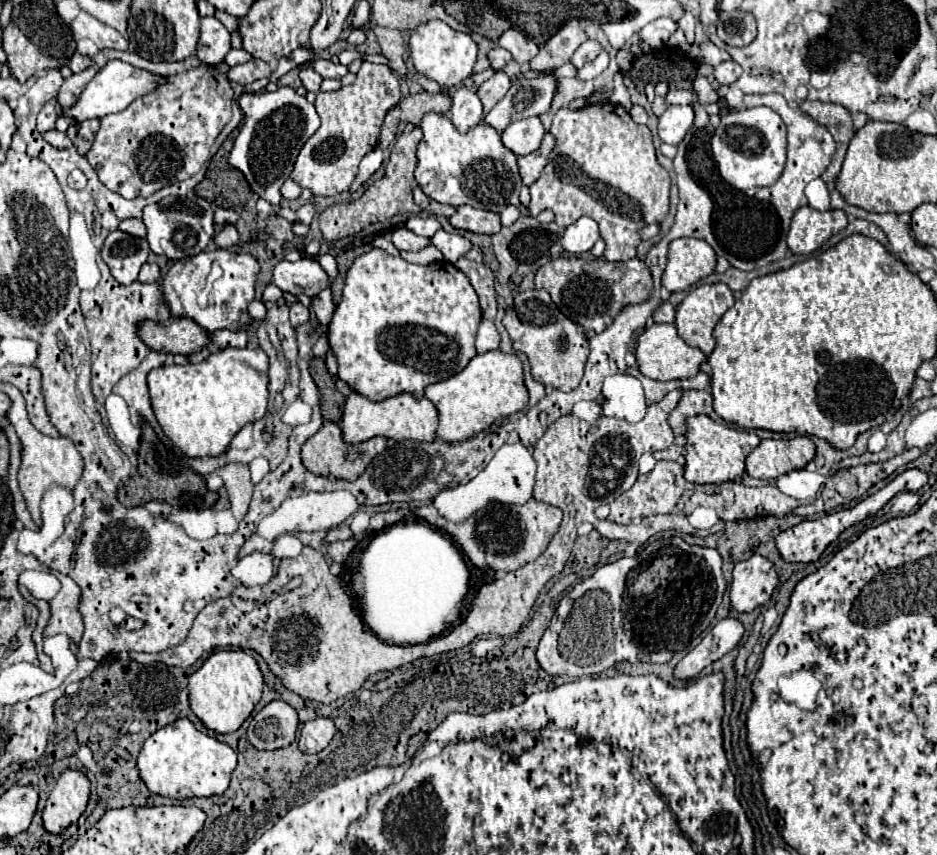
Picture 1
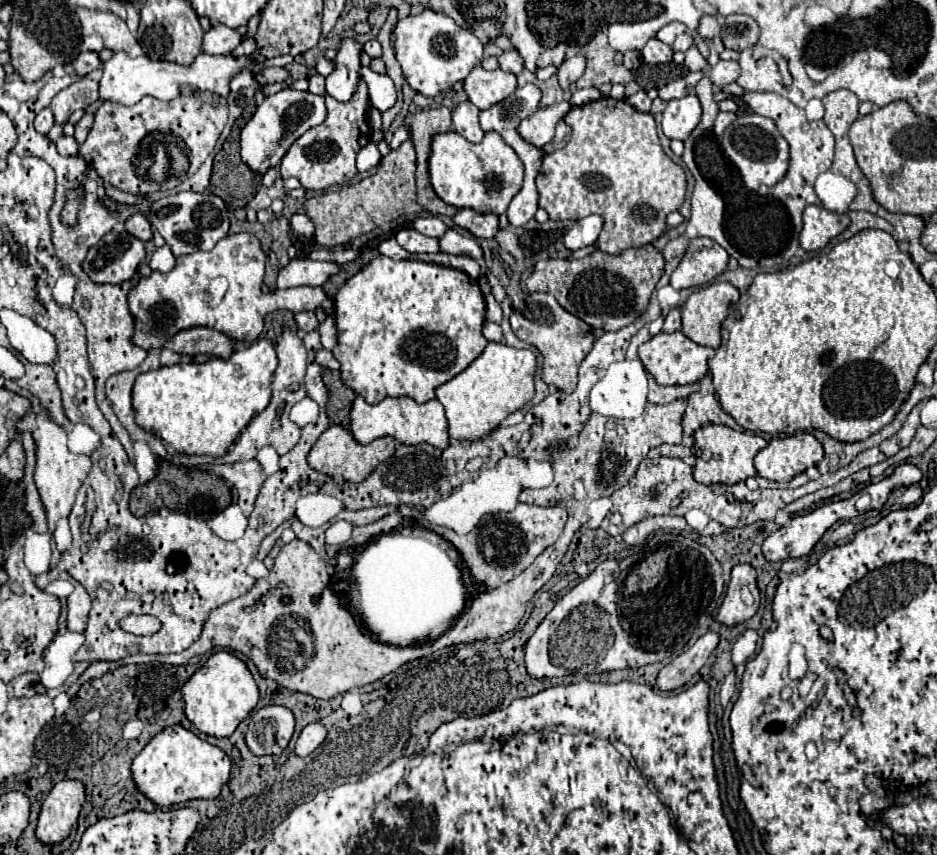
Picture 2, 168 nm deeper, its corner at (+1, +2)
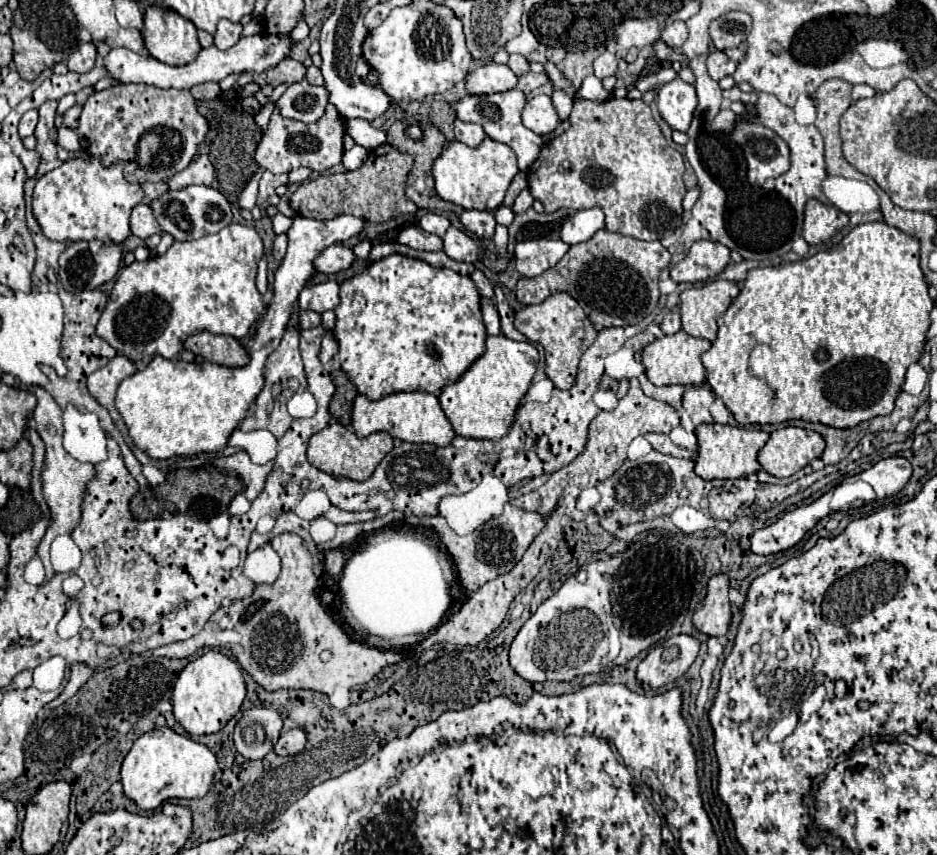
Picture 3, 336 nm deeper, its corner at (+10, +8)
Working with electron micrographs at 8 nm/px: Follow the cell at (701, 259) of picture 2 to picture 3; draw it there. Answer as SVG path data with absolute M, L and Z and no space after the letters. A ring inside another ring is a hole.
M697 241L683 261L671 267L671 279L677 283L711 281L729 265L729 261L729 247L713 241Z

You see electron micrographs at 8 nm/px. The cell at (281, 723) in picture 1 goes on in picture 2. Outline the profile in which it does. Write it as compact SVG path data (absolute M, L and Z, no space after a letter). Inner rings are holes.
M266 705L250 715L246 743L254 755L280 755L294 733L294 715L288 707Z

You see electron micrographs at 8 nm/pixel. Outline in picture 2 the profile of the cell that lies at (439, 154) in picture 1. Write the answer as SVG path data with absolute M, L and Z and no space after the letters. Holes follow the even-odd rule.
M456 131L436 133L430 145L428 175L434 193L448 205L458 209L470 207L480 213L506 213L512 197L520 191L524 179L524 165L510 145L496 133L484 133L480 143L470 143Z

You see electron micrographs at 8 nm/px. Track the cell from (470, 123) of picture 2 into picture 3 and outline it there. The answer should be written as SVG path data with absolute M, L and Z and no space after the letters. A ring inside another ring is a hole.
M459 119L455 121L455 137L457 141L469 145L469 147L479 147L481 141L487 137L481 125L475 123L461 123Z

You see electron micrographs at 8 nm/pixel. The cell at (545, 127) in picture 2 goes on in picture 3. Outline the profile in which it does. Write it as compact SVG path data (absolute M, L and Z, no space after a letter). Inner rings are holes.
M537 95L525 103L523 109L523 123L537 135L551 133L561 125L557 109L549 95Z

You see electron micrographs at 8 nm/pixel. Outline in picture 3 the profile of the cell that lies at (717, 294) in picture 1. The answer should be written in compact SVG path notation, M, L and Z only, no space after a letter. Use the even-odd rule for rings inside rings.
M707 281L701 287L691 287L681 293L683 331L691 337L713 341L717 337L717 317L725 313L731 301L739 295L733 281Z

